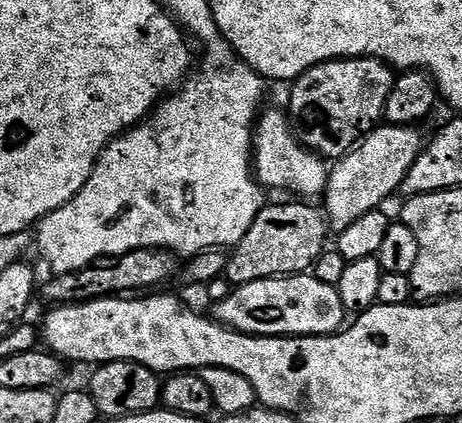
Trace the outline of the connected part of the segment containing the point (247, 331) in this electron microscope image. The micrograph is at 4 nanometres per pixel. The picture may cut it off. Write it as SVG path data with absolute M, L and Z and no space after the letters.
M313 273L280 275L277 279L234 286L227 299L213 303L211 309L212 318L217 322L244 335L336 335L347 323L347 312L337 288L319 281Z

